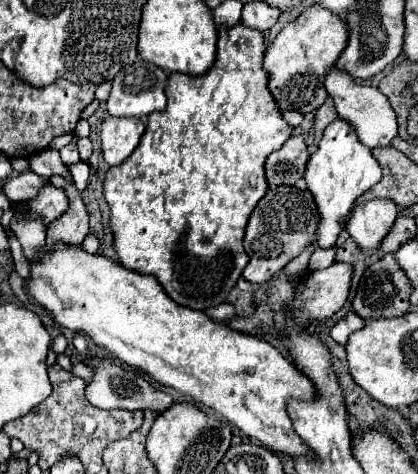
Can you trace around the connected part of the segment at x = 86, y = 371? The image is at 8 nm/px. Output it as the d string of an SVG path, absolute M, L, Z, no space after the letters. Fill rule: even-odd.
M75 362L73 364L73 374L77 374L79 378L83 378L85 382L91 382L93 380L93 376L95 376L95 370L91 368L91 366L87 366L87 364L83 364L83 362Z

